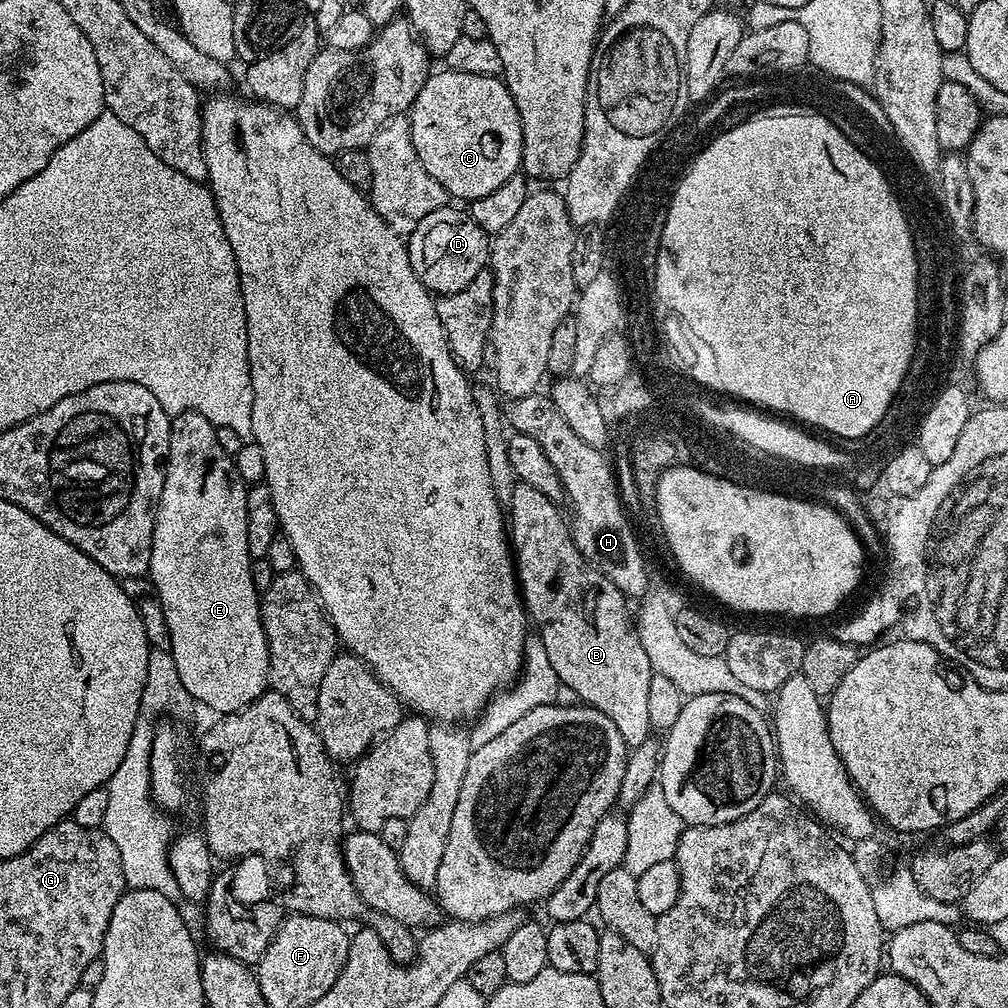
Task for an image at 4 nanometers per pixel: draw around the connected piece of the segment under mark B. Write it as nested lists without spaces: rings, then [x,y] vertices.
[[[521,482],[517,483],[514,494],[512,495],[512,497],[510,498],[510,502],[506,506],[507,515],[510,517],[510,540],[514,547],[514,559],[517,565],[520,589],[525,598],[526,611],[530,617],[531,623],[534,625],[535,631],[538,633],[538,637],[540,638],[541,642],[545,644],[547,657],[550,658],[550,663],[552,666],[554,666],[554,671],[560,679],[561,685],[563,685],[563,687],[567,689],[567,691],[569,688],[569,690],[572,691],[574,695],[576,695],[573,697],[575,697],[577,701],[583,702],[585,704],[591,704],[592,707],[597,708],[598,710],[602,710],[602,714],[606,714],[610,719],[612,719],[612,721],[614,722],[614,726],[618,726],[618,730],[622,733],[622,735],[624,735],[624,741],[627,742],[629,749],[634,749],[637,748],[638,745],[642,742],[646,742],[648,739],[650,739],[650,733],[653,731],[652,727],[650,726],[650,706],[647,705],[647,702],[650,699],[650,678],[652,677],[652,675],[654,675],[652,667],[650,666],[650,658],[646,654],[646,650],[642,650],[642,642],[640,641],[640,639],[638,638],[638,634],[636,633],[634,620],[633,617],[630,615],[630,608],[628,612],[629,601],[626,599],[624,593],[618,590],[618,586],[614,586],[614,582],[610,582],[610,578],[608,576],[604,575],[603,572],[593,568],[592,565],[589,564],[587,560],[585,560],[584,555],[581,554],[581,552],[578,550],[578,546],[574,542],[569,521],[566,519],[566,516],[563,516],[563,514],[560,513],[558,509],[556,509],[556,507],[558,507],[557,501],[552,500],[546,494],[542,494],[542,490],[532,488],[529,484],[523,484]]]

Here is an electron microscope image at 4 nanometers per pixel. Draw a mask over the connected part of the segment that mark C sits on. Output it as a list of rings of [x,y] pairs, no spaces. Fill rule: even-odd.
[[[433,71],[410,109],[414,150],[449,197],[471,202],[498,190],[522,168],[522,118],[500,76]]]

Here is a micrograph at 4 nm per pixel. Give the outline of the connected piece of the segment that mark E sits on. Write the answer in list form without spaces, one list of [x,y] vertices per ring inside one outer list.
[[[183,412],[171,417],[172,429],[170,430],[170,450],[168,460],[164,463],[164,489],[162,498],[156,507],[156,521],[154,522],[154,538],[152,539],[152,553],[150,554],[150,566],[148,576],[152,586],[156,590],[156,596],[162,602],[162,614],[166,614],[166,626],[170,626],[170,651],[174,658],[174,666],[178,666],[178,675],[182,678],[182,686],[191,694],[197,705],[205,704],[215,714],[225,712],[237,712],[250,702],[258,699],[263,692],[269,691],[268,682],[268,643],[266,642],[266,630],[262,626],[260,617],[261,593],[254,590],[254,582],[250,578],[250,566],[253,557],[246,542],[246,498],[248,488],[244,480],[236,473],[236,465],[233,457],[222,450],[218,442],[216,425],[209,422],[205,416],[197,412]]]

